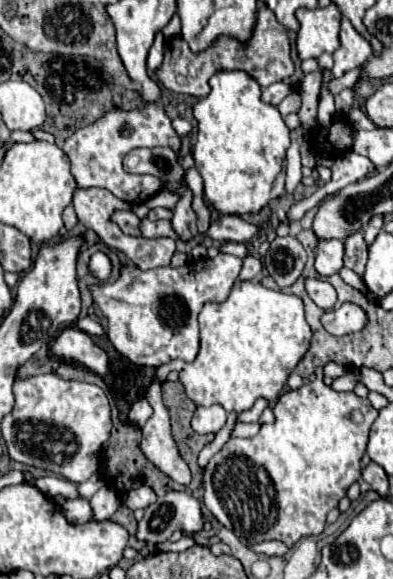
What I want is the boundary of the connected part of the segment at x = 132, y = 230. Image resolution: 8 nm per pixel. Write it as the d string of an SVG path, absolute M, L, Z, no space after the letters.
M114 211L110 217L126 235L140 235L140 219L132 211Z

